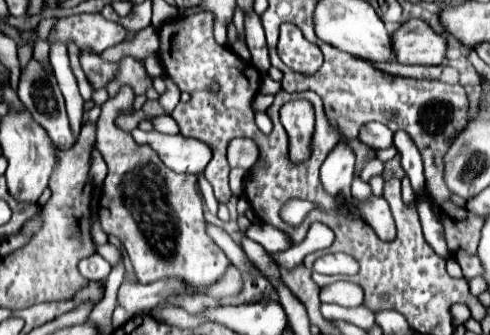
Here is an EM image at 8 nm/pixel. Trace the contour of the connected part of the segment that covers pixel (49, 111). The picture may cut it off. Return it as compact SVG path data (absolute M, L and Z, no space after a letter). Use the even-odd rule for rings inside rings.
M31 59L23 67L21 79L19 79L19 99L23 101L23 105L27 105L29 113L35 117L35 121L39 121L39 125L43 125L43 129L47 129L47 133L53 139L57 149L71 149L75 145L77 139L75 139L69 119L67 119L65 101L63 101L59 85L57 85L53 67L49 63L39 63L37 59Z

